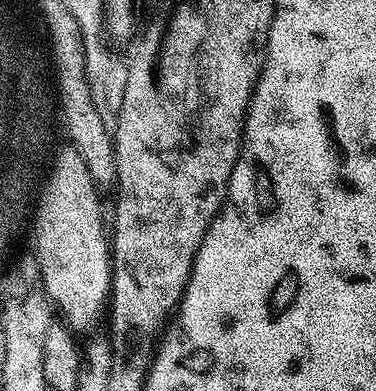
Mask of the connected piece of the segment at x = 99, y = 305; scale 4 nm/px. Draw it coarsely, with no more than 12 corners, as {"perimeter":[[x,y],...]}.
{"perimeter":[[61,154],[40,210],[44,297],[73,332],[110,305],[99,186]]}

